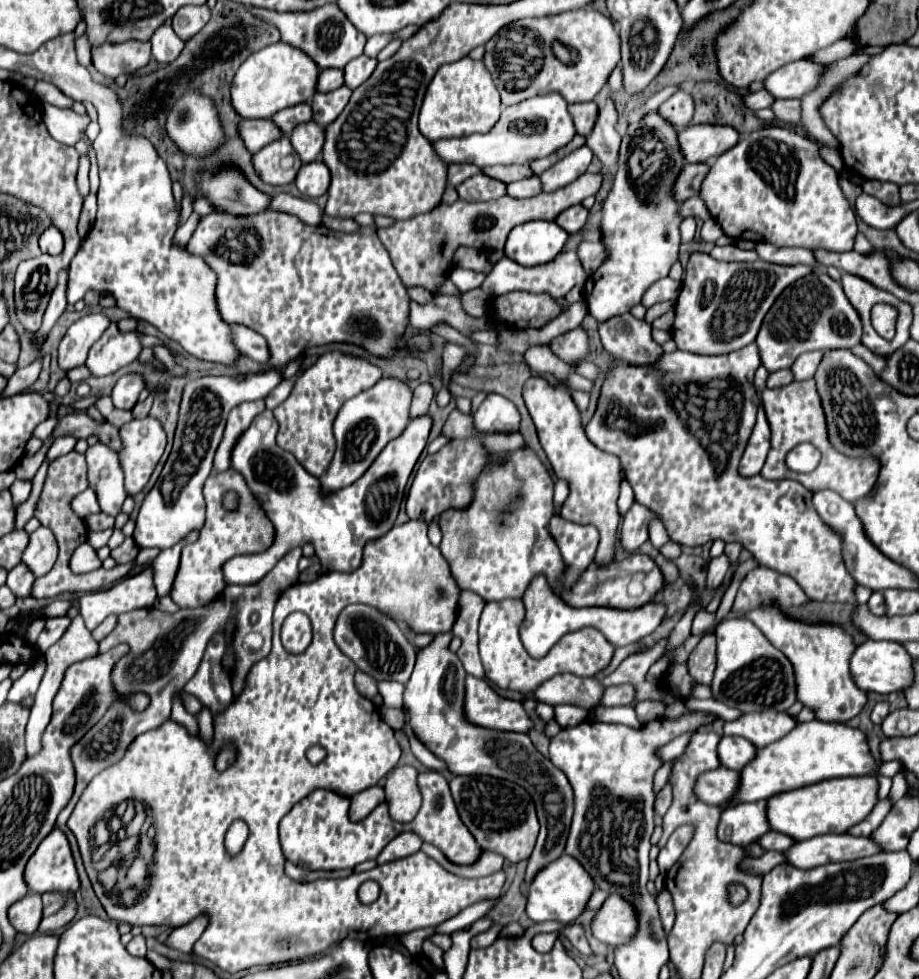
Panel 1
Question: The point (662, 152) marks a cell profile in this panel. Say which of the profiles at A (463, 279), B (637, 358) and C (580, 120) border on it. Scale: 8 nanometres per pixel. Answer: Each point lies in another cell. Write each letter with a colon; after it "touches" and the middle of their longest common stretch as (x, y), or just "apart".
A: apart
B: touches (614, 315)
C: apart

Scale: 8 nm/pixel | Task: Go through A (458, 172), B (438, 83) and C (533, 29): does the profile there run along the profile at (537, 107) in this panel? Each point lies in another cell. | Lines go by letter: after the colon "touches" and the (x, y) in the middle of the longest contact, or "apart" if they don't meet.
A: touches (468, 163)
B: touches (472, 133)
C: touches (537, 95)

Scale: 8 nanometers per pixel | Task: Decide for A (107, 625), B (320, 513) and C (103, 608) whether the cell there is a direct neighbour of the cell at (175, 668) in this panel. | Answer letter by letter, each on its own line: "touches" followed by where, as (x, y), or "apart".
A: touches (112, 630)
B: touches (268, 570)
C: touches (136, 609)

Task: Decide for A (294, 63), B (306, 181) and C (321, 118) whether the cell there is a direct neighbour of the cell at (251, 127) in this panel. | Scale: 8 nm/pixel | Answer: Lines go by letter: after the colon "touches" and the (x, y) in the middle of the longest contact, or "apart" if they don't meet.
A: touches (258, 118)
B: apart
C: apart

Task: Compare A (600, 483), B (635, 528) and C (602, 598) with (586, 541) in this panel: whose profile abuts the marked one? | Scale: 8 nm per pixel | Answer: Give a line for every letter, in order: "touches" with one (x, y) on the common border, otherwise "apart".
A: touches (584, 524)
B: apart
C: touches (579, 575)

